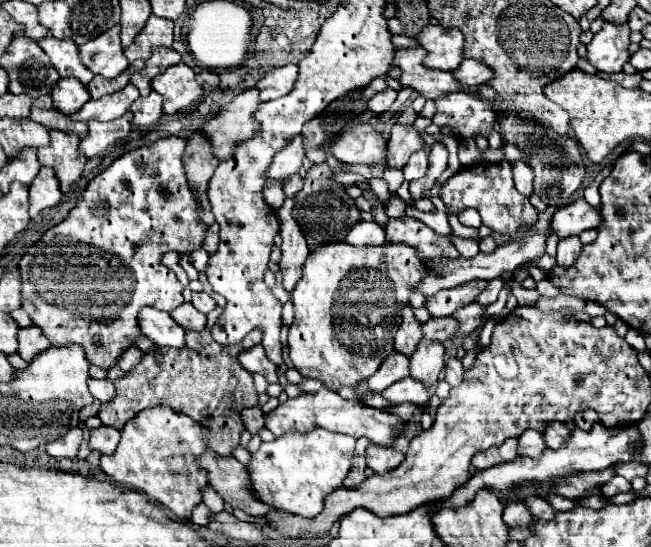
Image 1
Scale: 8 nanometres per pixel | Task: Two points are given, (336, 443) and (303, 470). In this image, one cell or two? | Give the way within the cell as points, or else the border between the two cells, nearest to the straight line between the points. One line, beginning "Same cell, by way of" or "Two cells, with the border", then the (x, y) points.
Same cell, by way of (322, 458)

